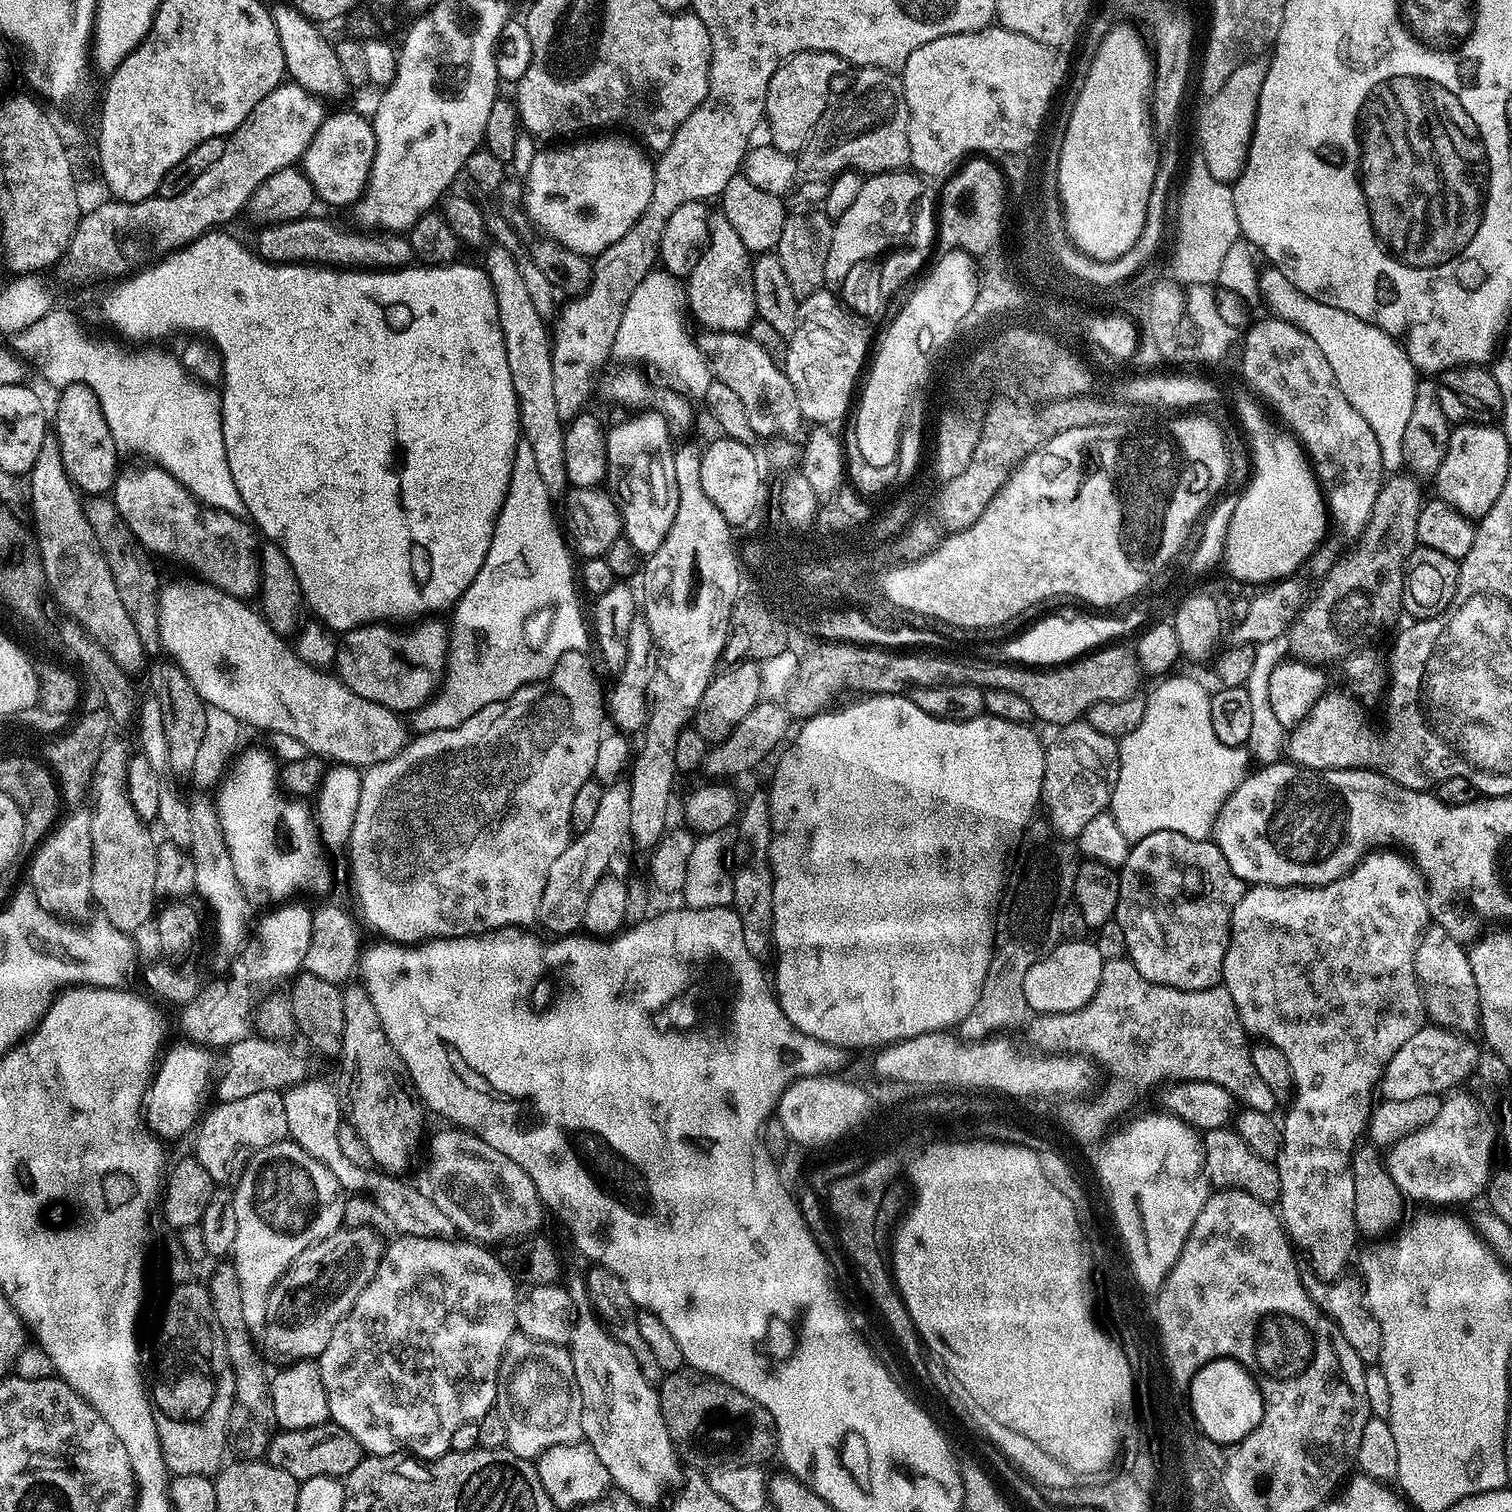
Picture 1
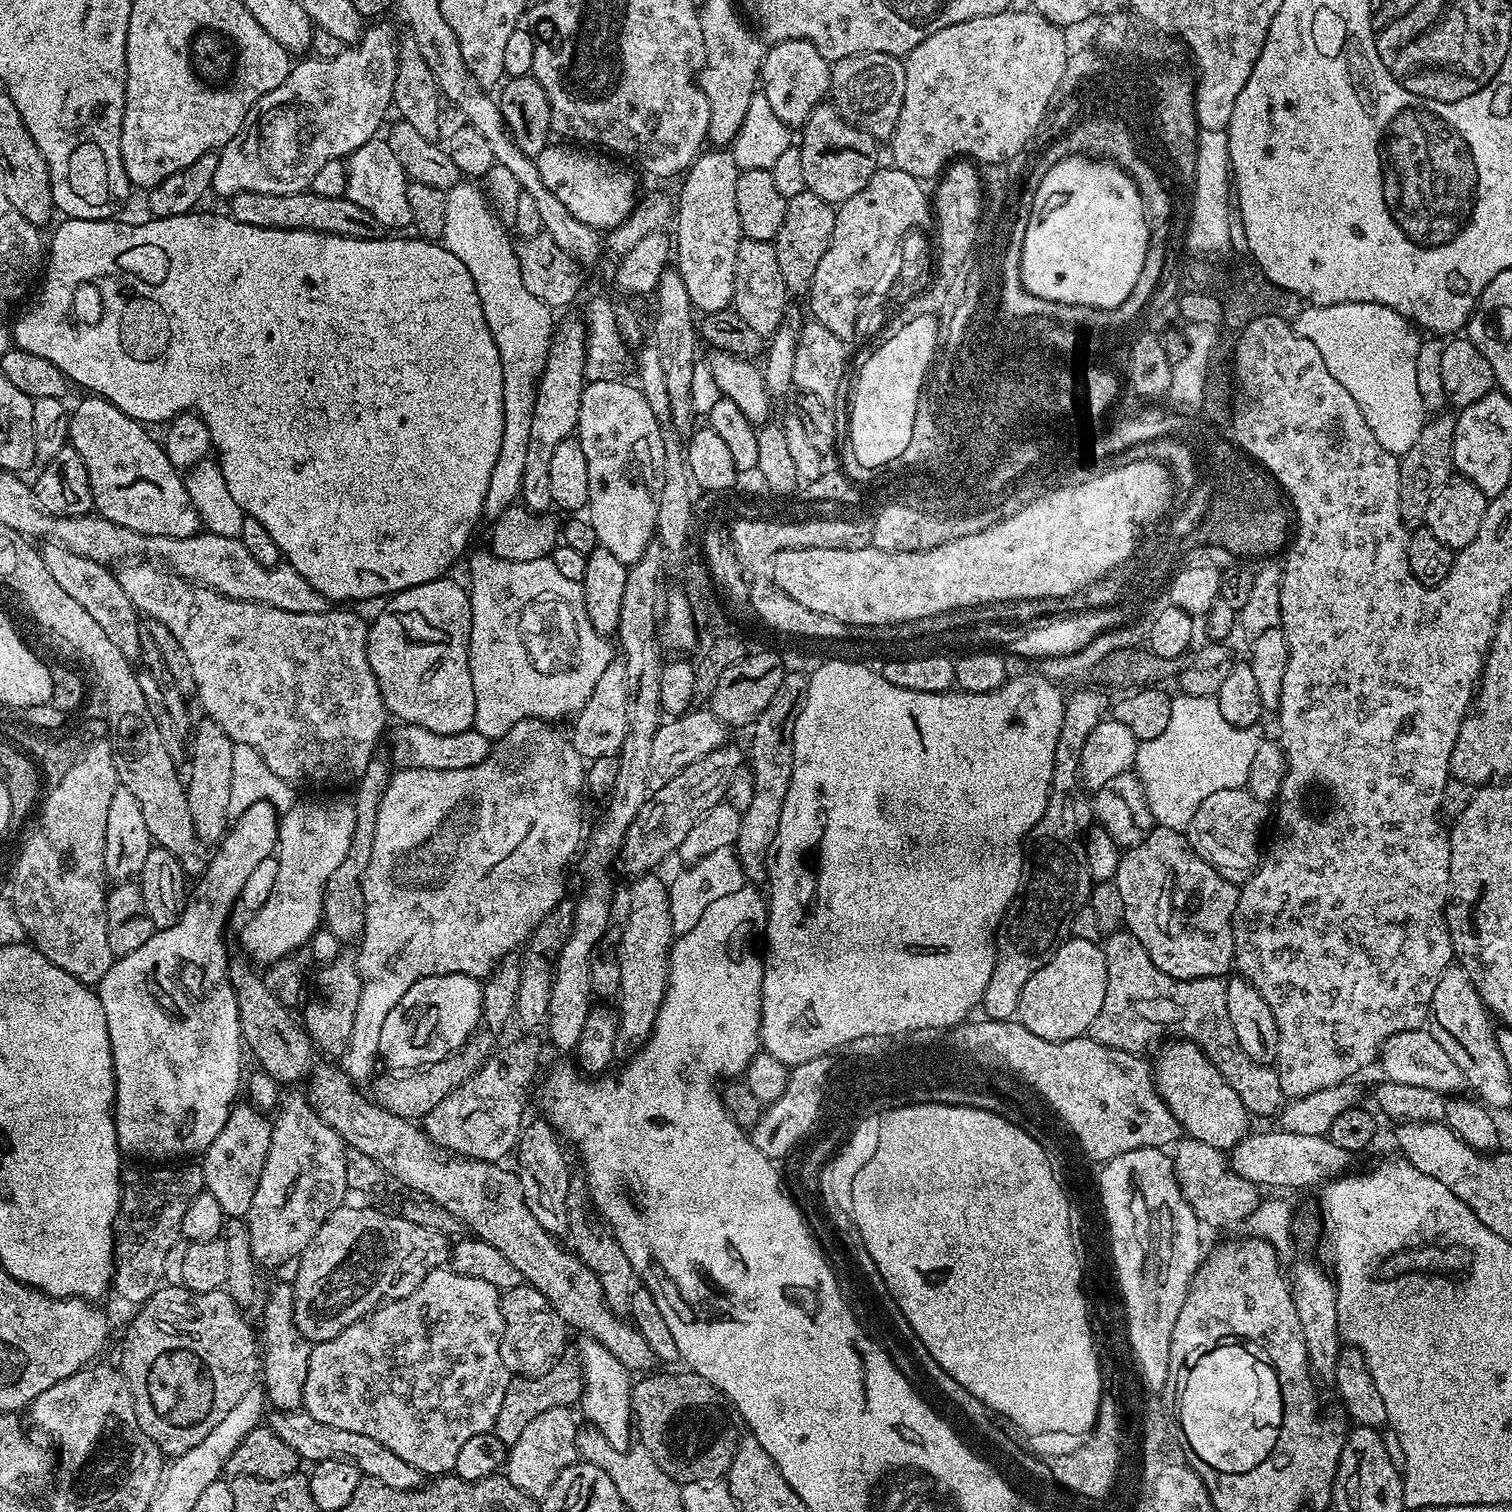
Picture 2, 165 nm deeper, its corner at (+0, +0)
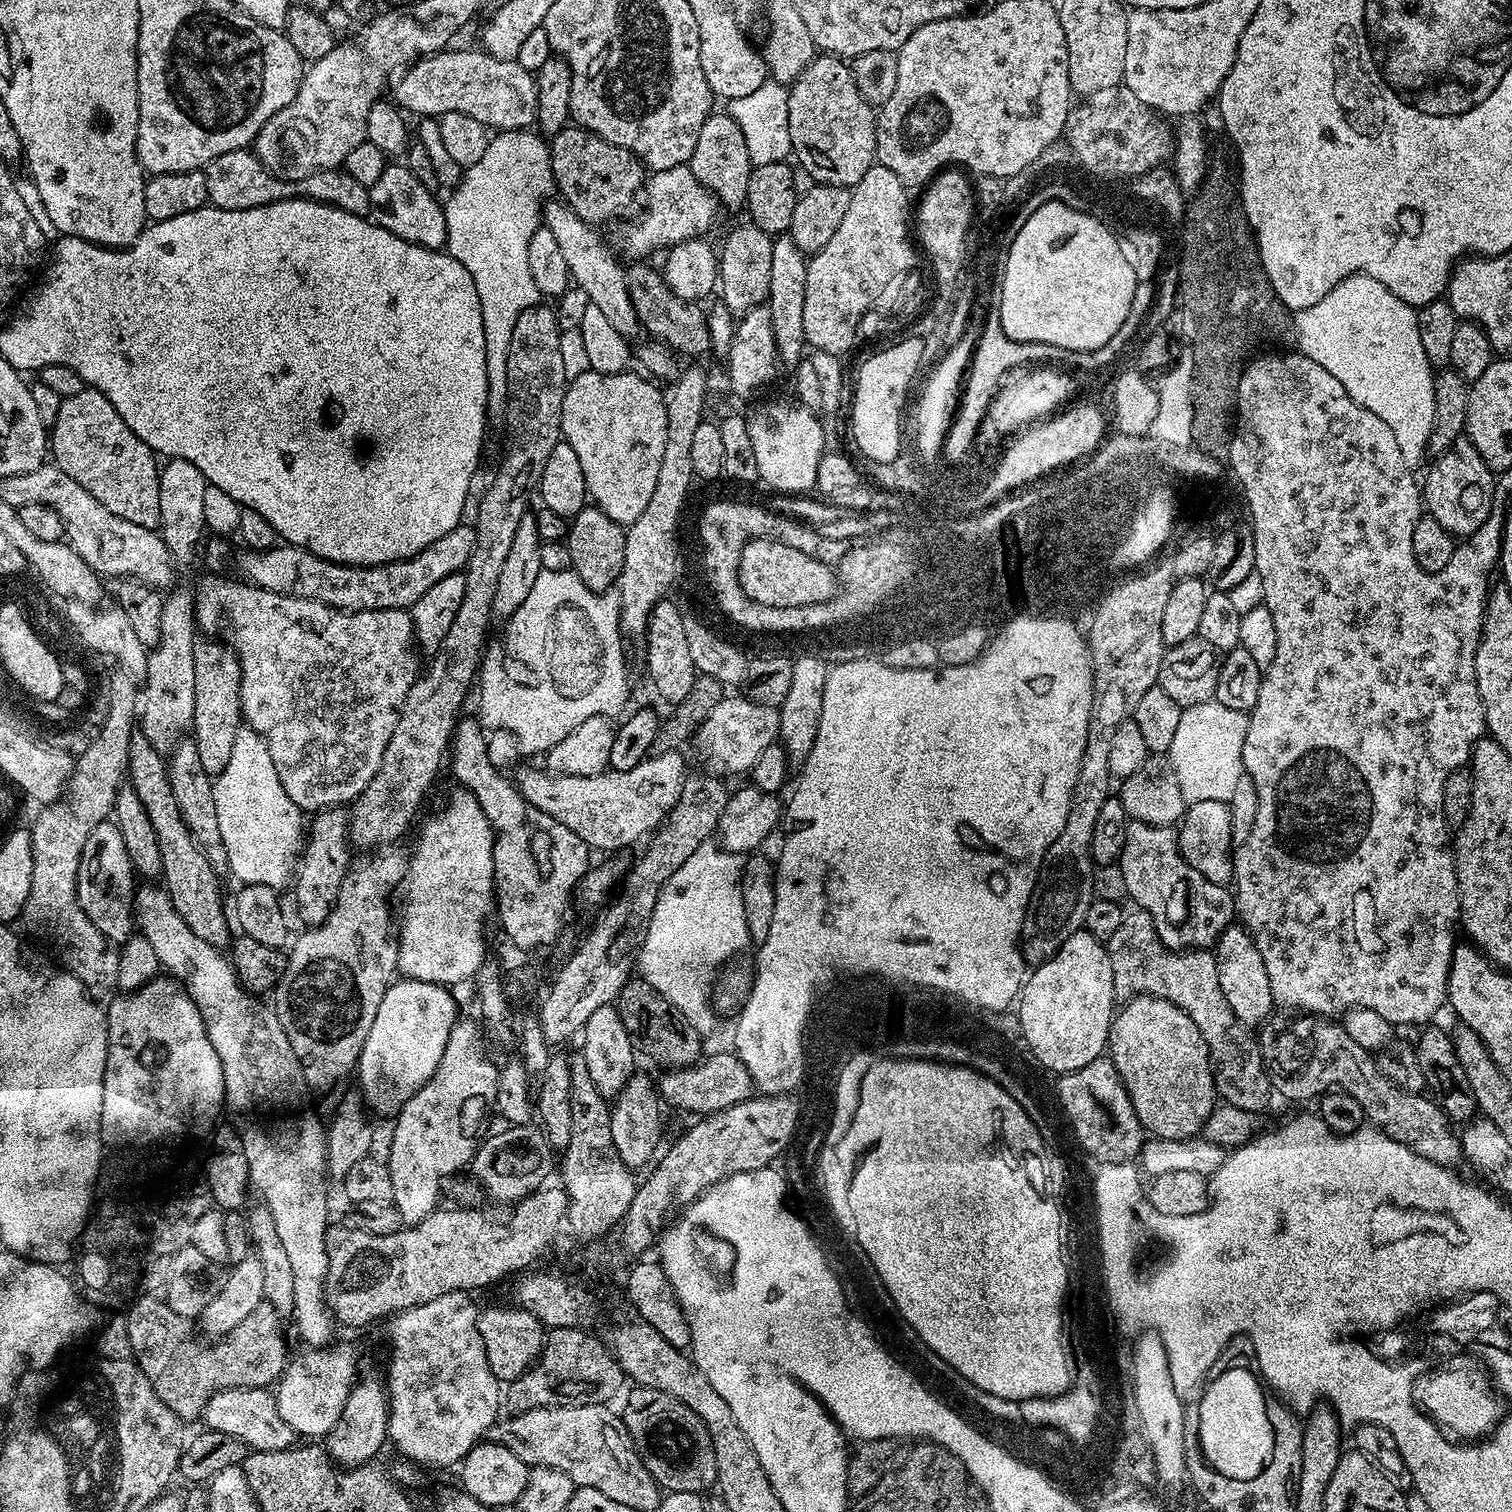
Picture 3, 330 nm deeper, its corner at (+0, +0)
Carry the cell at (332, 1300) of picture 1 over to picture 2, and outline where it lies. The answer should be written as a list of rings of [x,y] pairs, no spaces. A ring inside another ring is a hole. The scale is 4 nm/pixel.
[[[348,1208],[333,1210],[322,1222],[318,1234],[298,1257],[296,1280],[291,1281],[294,1326],[310,1342],[329,1340],[355,1320],[363,1320],[381,1302],[389,1298],[403,1298],[415,1290],[429,1272],[449,1259],[450,1244],[439,1232],[414,1222],[406,1222],[399,1214],[387,1216],[376,1208]]]

